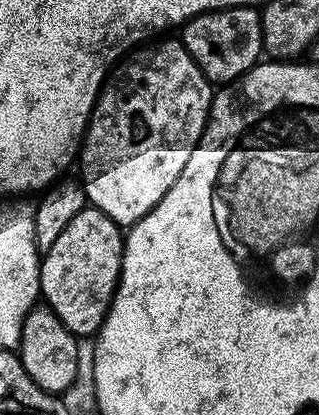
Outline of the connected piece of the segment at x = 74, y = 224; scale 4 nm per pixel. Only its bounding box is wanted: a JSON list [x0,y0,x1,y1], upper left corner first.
[40,207,125,339]

